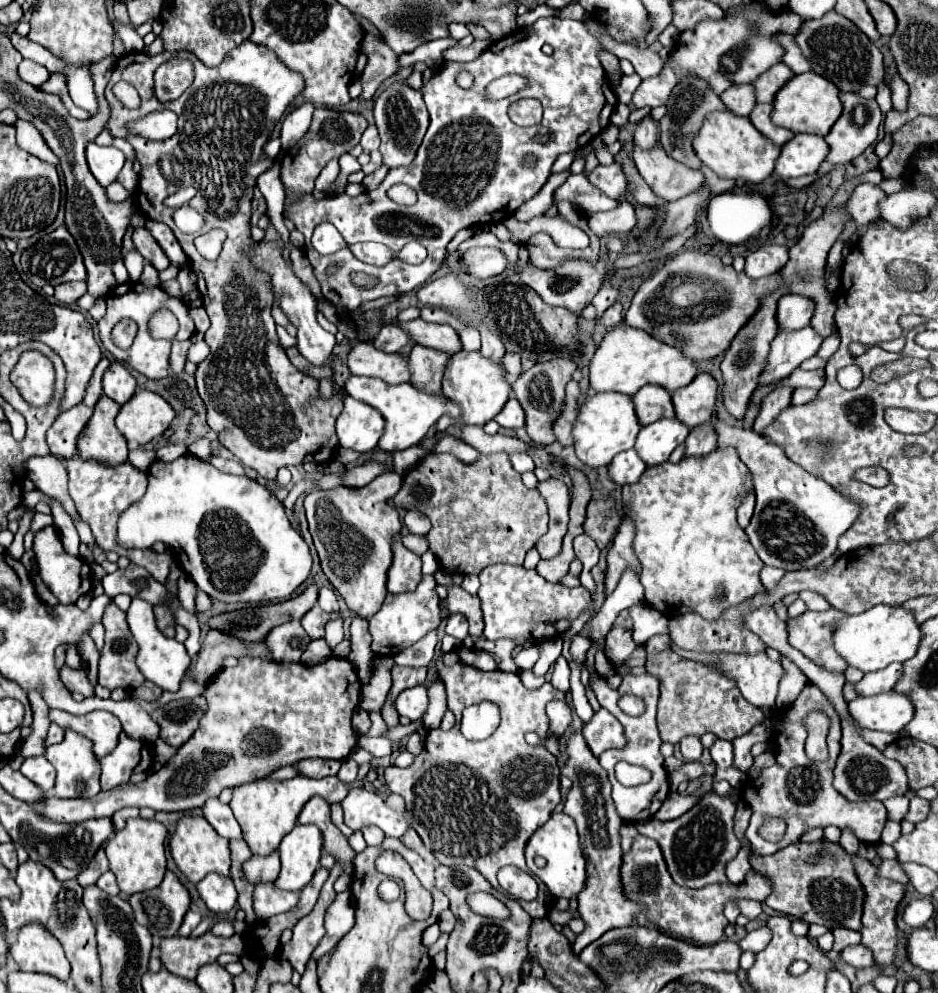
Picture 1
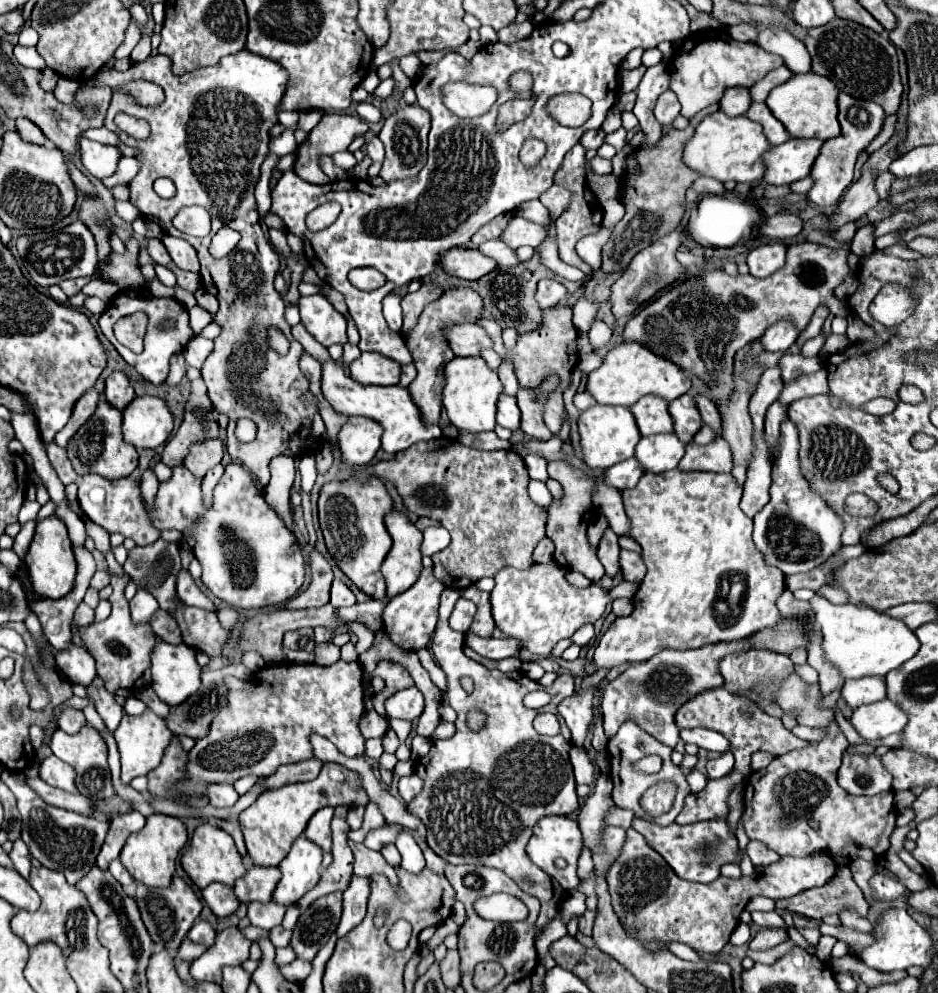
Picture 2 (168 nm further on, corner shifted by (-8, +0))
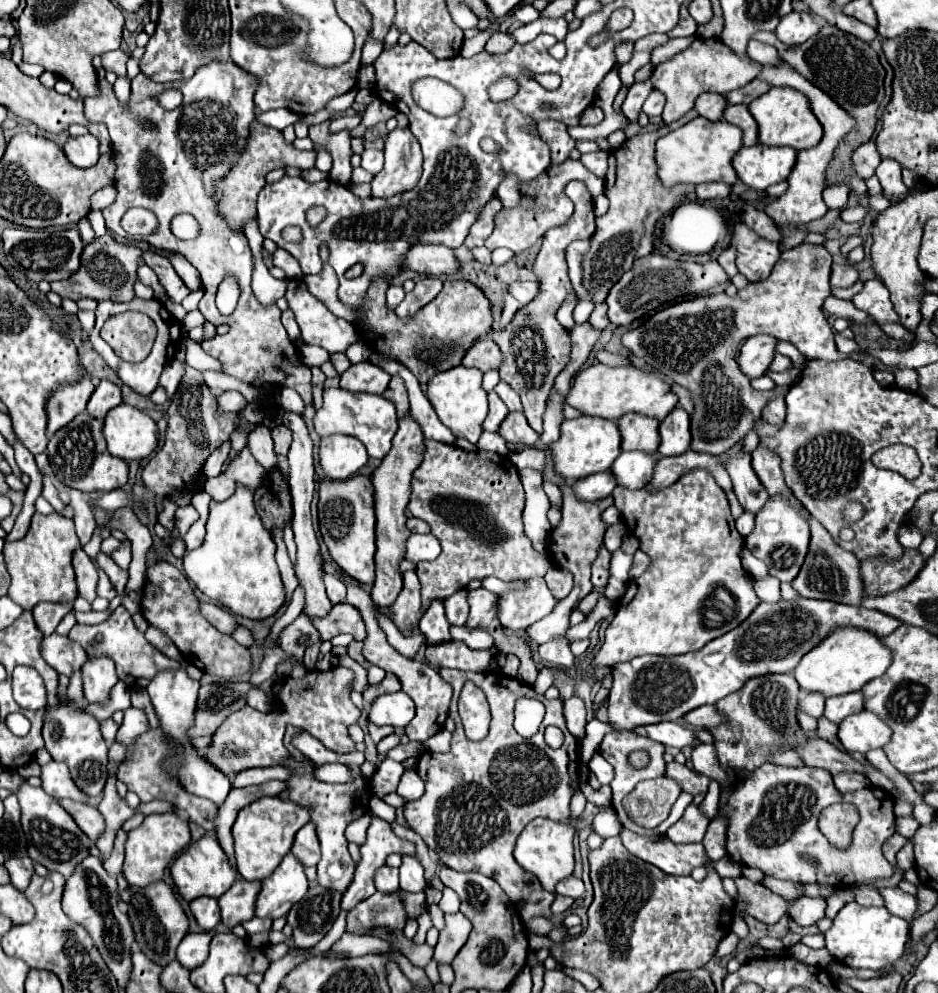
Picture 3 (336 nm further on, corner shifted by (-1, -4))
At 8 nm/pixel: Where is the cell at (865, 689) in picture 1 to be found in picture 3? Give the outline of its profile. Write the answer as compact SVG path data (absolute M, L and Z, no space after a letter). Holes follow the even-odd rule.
M852 691L850 695L836 695L836 697L826 699L824 715L830 721L840 723L844 717L854 715L854 713L858 713L862 709L864 709L864 695L862 695L862 691Z

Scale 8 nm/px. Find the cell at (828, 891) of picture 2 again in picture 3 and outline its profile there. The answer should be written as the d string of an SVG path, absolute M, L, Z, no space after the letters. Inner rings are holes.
M743 876L733 880L738 894L745 903L748 903L746 913L752 915L754 919L770 925L776 923L782 915L788 915L788 907L790 907L788 901L784 901L778 895L772 895L772 892L762 884L753 883Z

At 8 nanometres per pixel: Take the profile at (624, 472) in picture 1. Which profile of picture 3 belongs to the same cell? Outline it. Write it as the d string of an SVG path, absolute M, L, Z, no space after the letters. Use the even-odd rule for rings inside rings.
M602 471L598 475L590 475L574 483L574 491L582 501L596 501L608 497L614 491L614 487L616 487L616 477L612 475L612 471Z

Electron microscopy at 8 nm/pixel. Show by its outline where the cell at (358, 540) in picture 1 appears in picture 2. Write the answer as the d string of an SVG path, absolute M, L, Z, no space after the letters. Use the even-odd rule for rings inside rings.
M369 477L361 483L357 479L325 483L319 495L319 523L327 549L339 569L373 599L385 599L385 579L379 571L385 555L391 549L391 537L385 527L385 515L393 501L381 479Z

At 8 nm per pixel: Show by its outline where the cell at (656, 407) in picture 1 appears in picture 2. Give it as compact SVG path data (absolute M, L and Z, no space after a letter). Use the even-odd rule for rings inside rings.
M653 395L643 397L631 407L631 413L635 415L639 433L643 437L673 431L673 421L671 415L667 413L667 401L661 397L653 397Z

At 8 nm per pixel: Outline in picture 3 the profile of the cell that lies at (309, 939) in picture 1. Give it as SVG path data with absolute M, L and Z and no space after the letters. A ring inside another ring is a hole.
M320 885L310 887L306 899L298 901L286 915L288 925L292 927L292 947L310 949L314 947L330 929L340 913L338 891L328 891Z

